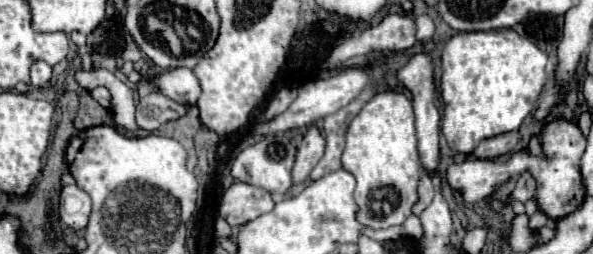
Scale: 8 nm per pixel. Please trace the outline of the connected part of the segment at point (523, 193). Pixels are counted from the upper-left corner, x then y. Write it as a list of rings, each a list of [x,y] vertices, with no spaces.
[[[521,173],[521,177],[517,179],[517,185],[515,189],[511,191],[511,195],[507,197],[507,203],[511,201],[521,201],[521,203],[527,203],[529,199],[533,199],[533,193],[535,193],[535,181],[531,177],[531,173]]]

